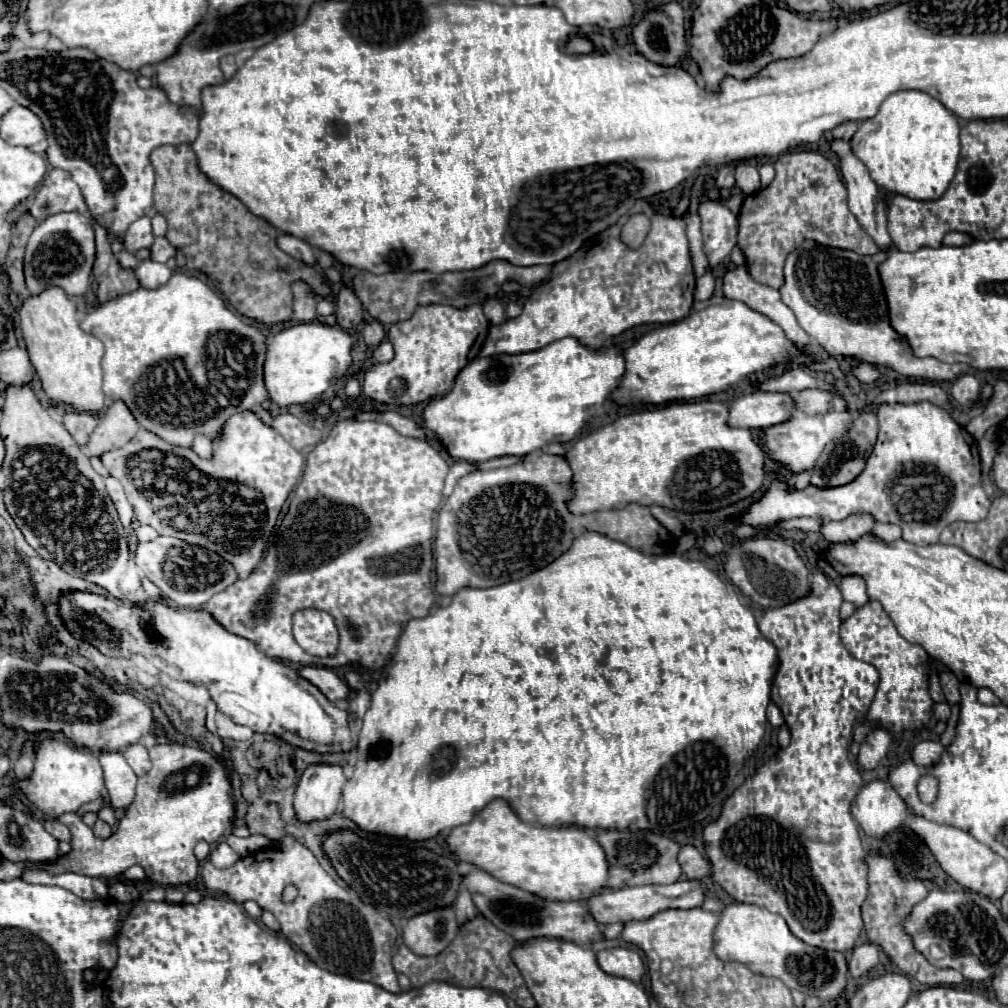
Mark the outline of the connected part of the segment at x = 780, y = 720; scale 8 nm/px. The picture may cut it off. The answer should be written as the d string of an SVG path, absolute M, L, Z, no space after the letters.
M773 702L769 703L766 714L768 722L772 727L778 728L784 724L784 718L781 711L779 710L779 707Z

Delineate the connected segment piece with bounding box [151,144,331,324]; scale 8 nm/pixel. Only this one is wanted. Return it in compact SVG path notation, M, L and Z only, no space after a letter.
M189 144L155 148L151 152L151 164L157 174L153 194L155 210L167 218L165 238L185 254L187 268L207 274L239 314L263 324L289 322L293 314L291 284L297 280L309 284L311 292L317 296L325 298L331 294L323 274L279 250L279 230L271 224L267 228L263 218L253 216L251 234L251 212L241 200L221 190L199 172L197 156Z

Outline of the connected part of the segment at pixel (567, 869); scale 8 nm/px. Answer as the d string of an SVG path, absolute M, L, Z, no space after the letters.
M507 800L489 802L469 824L453 828L445 842L459 860L475 864L497 880L525 888L543 900L585 900L601 892L607 882L605 852L587 830L523 824Z

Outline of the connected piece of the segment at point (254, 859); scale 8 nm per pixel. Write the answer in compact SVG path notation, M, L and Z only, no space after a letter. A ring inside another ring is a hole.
M285 836L281 840L281 848L269 848L259 854L241 858L225 870L219 870L209 860L205 860L203 878L209 890L223 892L229 900L237 904L255 900L263 910L269 910L281 922L281 932L285 934L285 938L301 948L317 966L335 974L373 982L389 992L401 990L397 984L397 974L391 966L397 928L371 904L365 904L361 900L359 904L355 904L357 896L341 888L321 868L313 852L291 836ZM287 884L295 884L299 888L299 896L293 904L281 902L281 892ZM321 902L323 908L317 906ZM313 906L315 920L311 918Z

